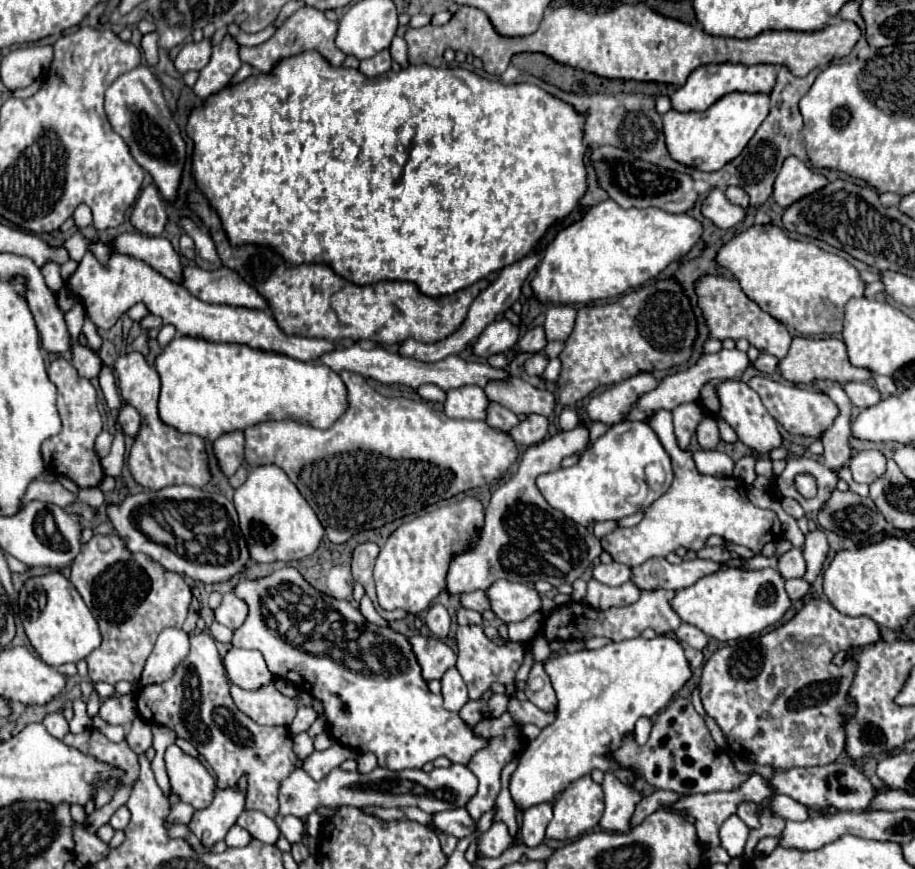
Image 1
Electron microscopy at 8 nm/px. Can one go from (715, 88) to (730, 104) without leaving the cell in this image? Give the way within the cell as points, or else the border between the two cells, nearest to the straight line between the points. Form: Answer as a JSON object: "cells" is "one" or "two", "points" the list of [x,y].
{"cells":"two","points":[[673,109],[681,113],[701,112],[709,109],[721,97],[729,95],[729,93],[769,94]]}

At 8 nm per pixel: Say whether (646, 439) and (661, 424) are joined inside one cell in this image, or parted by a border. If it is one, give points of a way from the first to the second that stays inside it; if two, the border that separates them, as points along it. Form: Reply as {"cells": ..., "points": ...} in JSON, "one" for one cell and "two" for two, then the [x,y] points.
{"cells":"two","points":[[647,421],[651,429],[659,437],[661,445],[663,445],[671,460],[674,479],[670,486],[665,487]]}

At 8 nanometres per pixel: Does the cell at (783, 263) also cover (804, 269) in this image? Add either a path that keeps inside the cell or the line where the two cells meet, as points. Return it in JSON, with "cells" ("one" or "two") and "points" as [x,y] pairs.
{"cells":"one","points":[[796,277]]}

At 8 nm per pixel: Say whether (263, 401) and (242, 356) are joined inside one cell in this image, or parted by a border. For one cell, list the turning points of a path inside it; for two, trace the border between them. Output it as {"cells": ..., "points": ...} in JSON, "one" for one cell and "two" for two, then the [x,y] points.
{"cells":"one","points":[[264,399],[250,388],[254,363]]}

